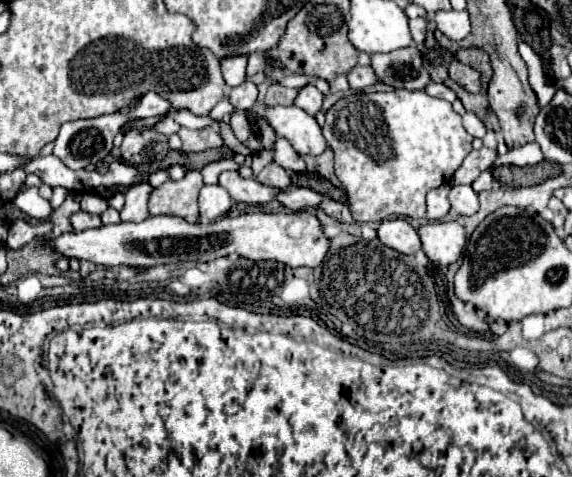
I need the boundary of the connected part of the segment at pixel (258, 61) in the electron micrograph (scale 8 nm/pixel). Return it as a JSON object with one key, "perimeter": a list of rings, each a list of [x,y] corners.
{"perimeter":[[[260,52],[248,56],[248,76],[254,76],[258,72],[264,72],[268,66],[280,66],[280,64],[274,58],[266,58]]]}

